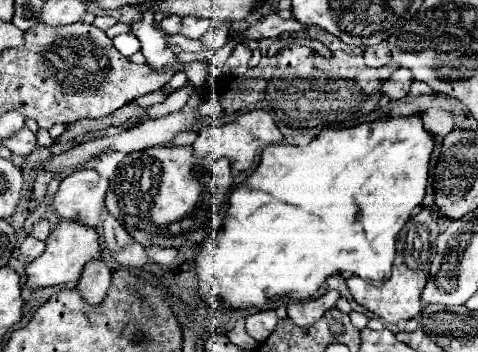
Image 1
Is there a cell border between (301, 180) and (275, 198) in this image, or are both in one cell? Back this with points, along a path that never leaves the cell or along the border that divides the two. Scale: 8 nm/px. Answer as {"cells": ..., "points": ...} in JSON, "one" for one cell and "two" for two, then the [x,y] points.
{"cells":"one","points":[[288,193]]}

